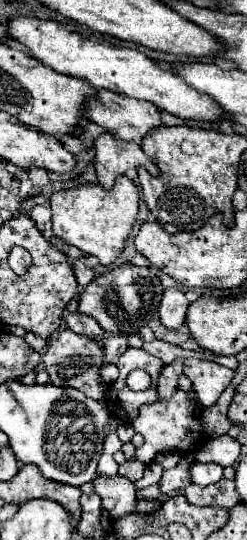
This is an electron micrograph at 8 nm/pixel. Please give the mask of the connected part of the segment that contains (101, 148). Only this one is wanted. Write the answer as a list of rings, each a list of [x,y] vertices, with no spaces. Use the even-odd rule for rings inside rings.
[[[103,132],[95,144],[95,170],[103,188],[111,188],[119,174],[125,174],[131,168],[145,166],[153,176],[159,172],[157,164],[143,154],[137,142],[125,142],[111,132]]]

